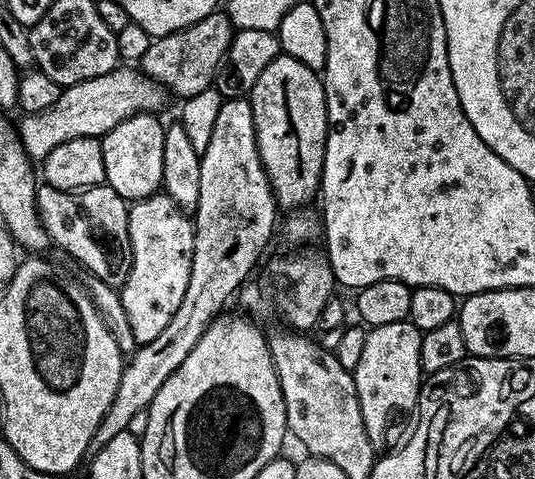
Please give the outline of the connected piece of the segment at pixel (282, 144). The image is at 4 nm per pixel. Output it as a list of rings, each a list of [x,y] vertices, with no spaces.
[[[281,55],[261,71],[261,79],[249,94],[255,124],[256,147],[259,148],[260,161],[268,175],[275,202],[283,211],[294,211],[316,200],[323,184],[323,160],[327,142],[327,104],[323,90],[322,76],[316,70],[297,63],[297,59]]]

